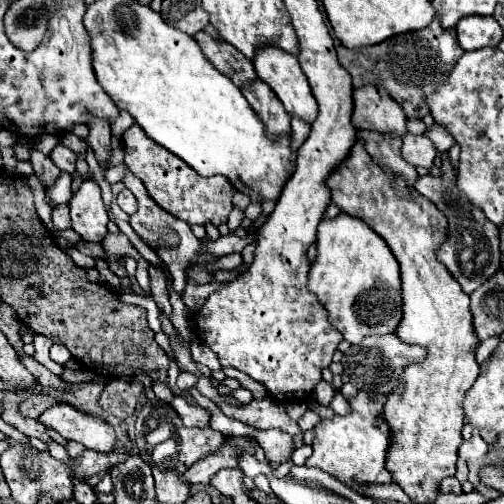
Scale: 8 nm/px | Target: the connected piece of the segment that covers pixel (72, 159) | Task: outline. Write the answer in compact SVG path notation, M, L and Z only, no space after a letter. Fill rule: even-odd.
M56 145L50 153L50 159L54 161L54 165L66 173L74 173L76 169L76 153L64 145Z

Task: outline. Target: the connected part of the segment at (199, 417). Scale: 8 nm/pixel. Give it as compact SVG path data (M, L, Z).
M174 397L174 409L182 417L182 421L186 421L186 425L206 427L210 423L210 413L200 405L188 403L184 397Z

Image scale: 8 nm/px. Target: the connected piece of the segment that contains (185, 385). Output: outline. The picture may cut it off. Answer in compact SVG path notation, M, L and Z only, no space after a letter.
M182 371L180 377L178 377L178 381L176 381L176 385L178 385L182 391L188 391L188 389L196 387L196 383L198 383L198 377L196 377L194 373L190 373L190 371Z

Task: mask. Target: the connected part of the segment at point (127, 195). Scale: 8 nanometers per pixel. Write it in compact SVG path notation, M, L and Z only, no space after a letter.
M124 189L124 191L116 197L116 201L118 201L118 205L120 205L120 209L122 209L124 213L132 215L132 213L136 211L136 197L132 195L132 191Z

